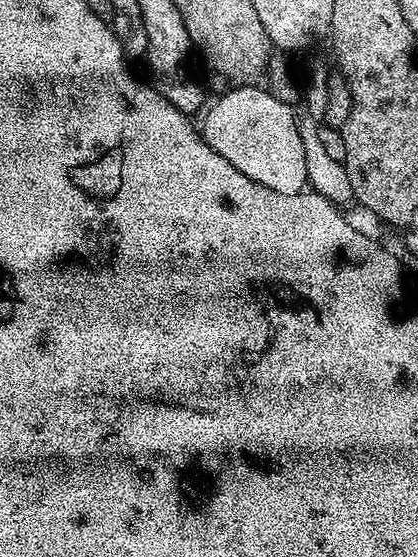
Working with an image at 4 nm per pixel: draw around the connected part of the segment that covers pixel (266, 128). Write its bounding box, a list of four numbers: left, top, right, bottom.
[203,87,308,195]

